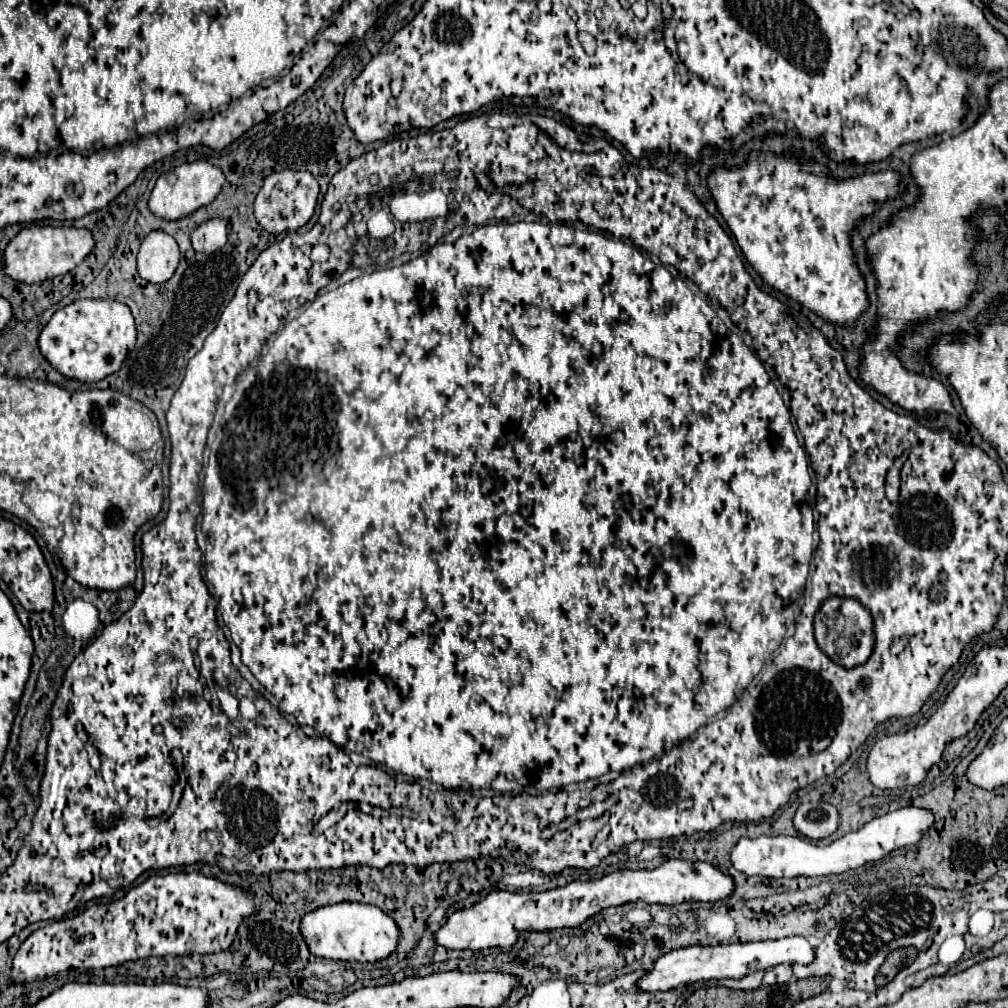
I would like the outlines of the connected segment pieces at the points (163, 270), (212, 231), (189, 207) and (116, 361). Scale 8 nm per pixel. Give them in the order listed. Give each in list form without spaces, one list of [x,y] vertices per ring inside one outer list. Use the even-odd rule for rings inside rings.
[[[153,230],[141,242],[137,270],[141,278],[153,284],[167,282],[179,264],[179,246],[167,232]]]
[[[213,218],[207,220],[205,224],[197,226],[191,236],[191,244],[195,252],[215,252],[227,242],[227,228],[229,220],[227,218]]]
[[[195,160],[195,162],[175,168],[171,172],[165,172],[157,178],[157,184],[149,198],[149,208],[159,218],[179,220],[179,218],[193,214],[201,206],[207,206],[209,202],[213,202],[215,196],[221,192],[223,184],[225,184],[225,174],[221,172],[221,168],[213,166],[207,160]]]
[[[83,298],[73,300],[51,316],[41,330],[39,348],[51,366],[63,376],[81,382],[99,382],[121,368],[121,362],[135,346],[135,336],[135,320],[127,304],[117,300]]]

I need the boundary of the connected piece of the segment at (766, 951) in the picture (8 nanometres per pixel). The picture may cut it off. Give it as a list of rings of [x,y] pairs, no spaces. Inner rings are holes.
[[[803,936],[779,938],[779,940],[763,940],[763,942],[747,942],[747,944],[719,944],[719,946],[687,946],[677,948],[663,954],[653,972],[647,972],[637,984],[645,992],[671,990],[679,984],[699,982],[699,980],[721,980],[721,978],[745,978],[757,970],[767,970],[777,964],[811,964],[815,956],[815,948]]]

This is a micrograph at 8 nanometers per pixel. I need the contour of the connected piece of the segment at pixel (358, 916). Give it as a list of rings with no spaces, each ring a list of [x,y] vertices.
[[[339,902],[333,906],[317,908],[303,916],[301,932],[309,950],[319,958],[333,958],[333,960],[353,960],[353,962],[377,962],[385,960],[393,954],[399,946],[401,930],[397,922],[371,904],[357,904],[357,902]]]

